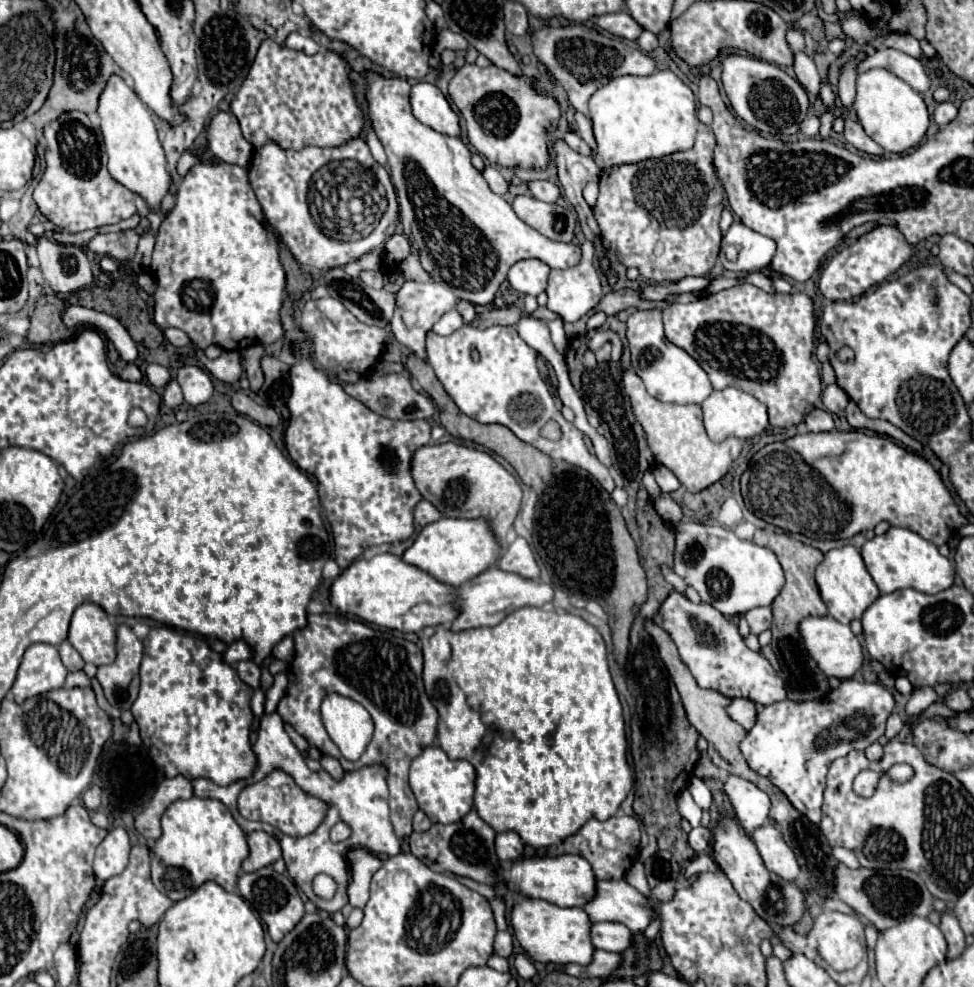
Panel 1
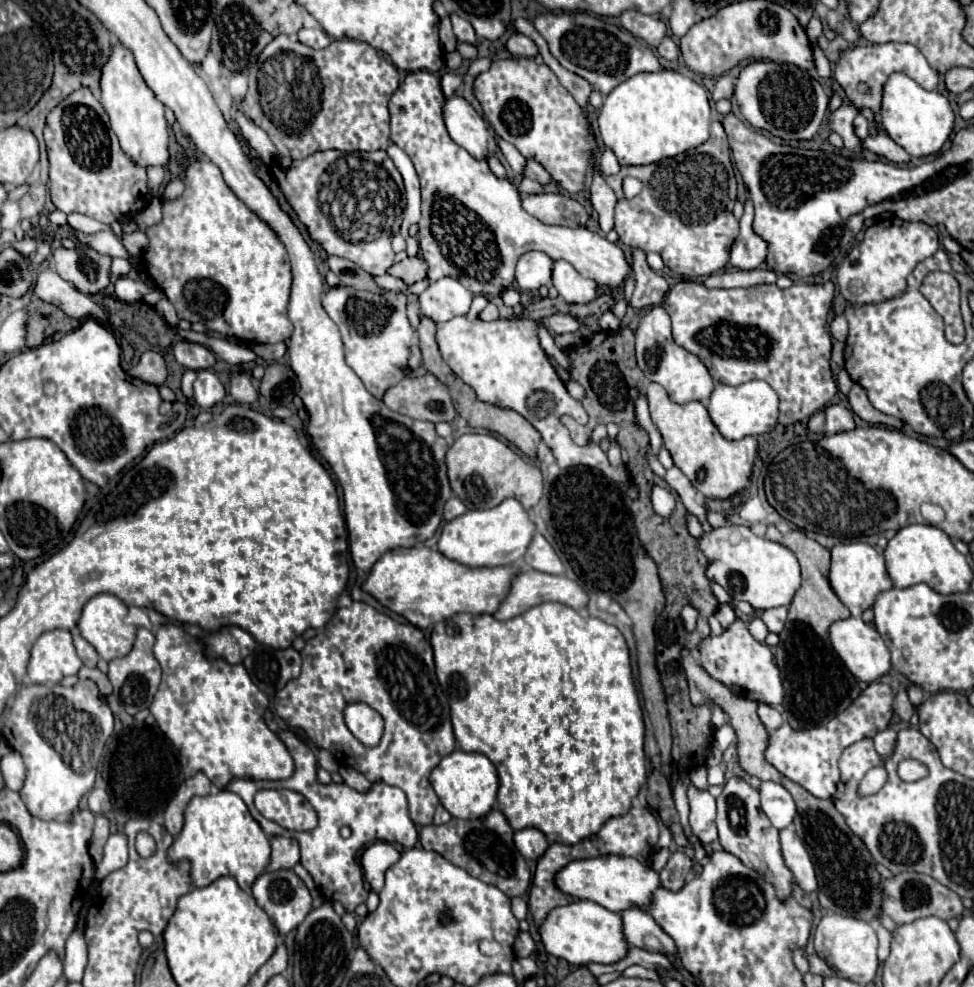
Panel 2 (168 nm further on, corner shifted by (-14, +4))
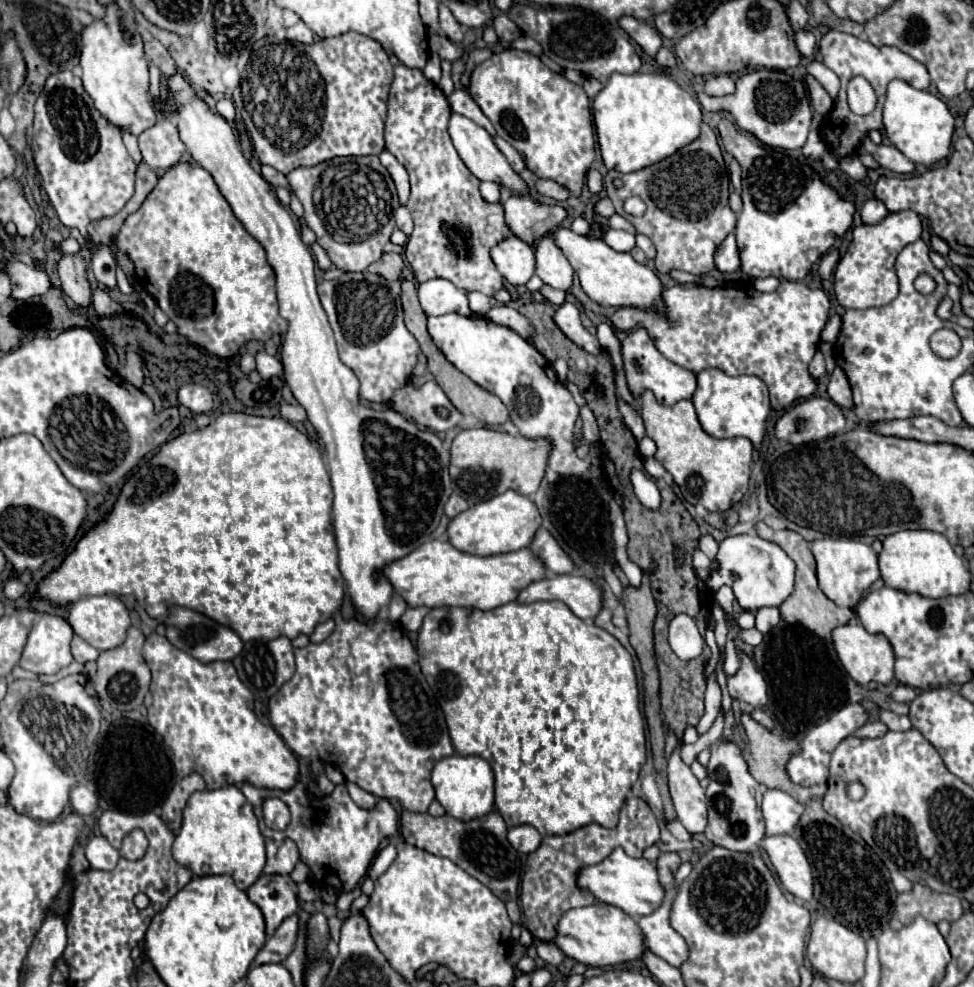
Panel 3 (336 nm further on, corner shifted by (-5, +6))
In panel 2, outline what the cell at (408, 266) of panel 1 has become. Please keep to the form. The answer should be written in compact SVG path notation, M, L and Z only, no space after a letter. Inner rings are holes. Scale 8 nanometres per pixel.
M416 256L414 258L406 258L406 260L402 260L398 264L392 264L388 268L388 274L404 280L404 284L408 284L408 286L418 282L418 280L422 280L422 278L426 278L426 272L428 272L428 268L426 268L424 260L416 258Z

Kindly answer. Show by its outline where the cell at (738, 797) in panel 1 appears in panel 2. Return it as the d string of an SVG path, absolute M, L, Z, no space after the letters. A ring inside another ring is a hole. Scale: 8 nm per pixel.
M762 782L760 800L762 800L762 812L768 816L774 828L784 830L792 826L794 816L796 816L796 804L790 792L782 784Z

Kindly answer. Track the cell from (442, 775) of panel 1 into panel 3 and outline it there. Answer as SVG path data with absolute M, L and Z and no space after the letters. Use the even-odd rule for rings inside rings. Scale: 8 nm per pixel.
M453 754L441 758L431 772L431 784L435 788L435 798L447 810L447 814L459 820L473 820L485 816L493 808L493 770L479 756Z

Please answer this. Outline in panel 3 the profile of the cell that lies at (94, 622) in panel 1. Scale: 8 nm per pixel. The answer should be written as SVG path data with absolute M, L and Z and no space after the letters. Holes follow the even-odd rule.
M111 594L79 598L77 602L71 604L67 620L69 620L73 632L77 636L81 636L85 642L89 642L93 648L97 648L99 652L121 646L123 640L125 640L127 628L131 626L131 618L129 618L129 612L125 608L125 604L117 596L111 596Z

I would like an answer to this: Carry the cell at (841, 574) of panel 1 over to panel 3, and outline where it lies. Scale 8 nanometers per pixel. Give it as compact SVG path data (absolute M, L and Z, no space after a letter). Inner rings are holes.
M823 538L813 542L813 556L817 560L817 578L819 588L827 598L831 598L837 606L855 608L861 600L863 590L867 590L879 578L877 554L871 546L851 540L851 538Z

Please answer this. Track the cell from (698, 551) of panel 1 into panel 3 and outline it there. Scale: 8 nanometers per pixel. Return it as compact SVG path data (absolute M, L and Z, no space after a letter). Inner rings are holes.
M739 534L727 536L719 542L719 552L709 566L707 586L719 590L721 586L731 586L741 608L755 612L763 606L779 606L793 592L795 562L773 542L759 536Z

